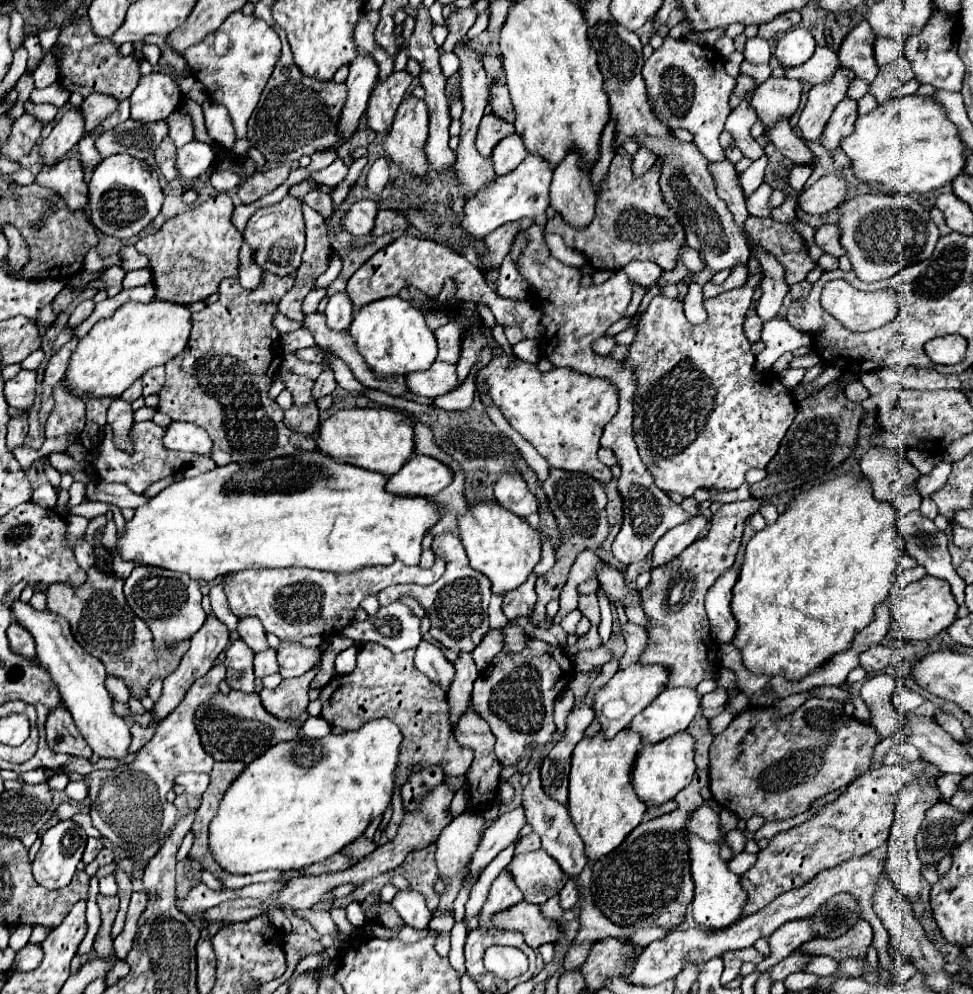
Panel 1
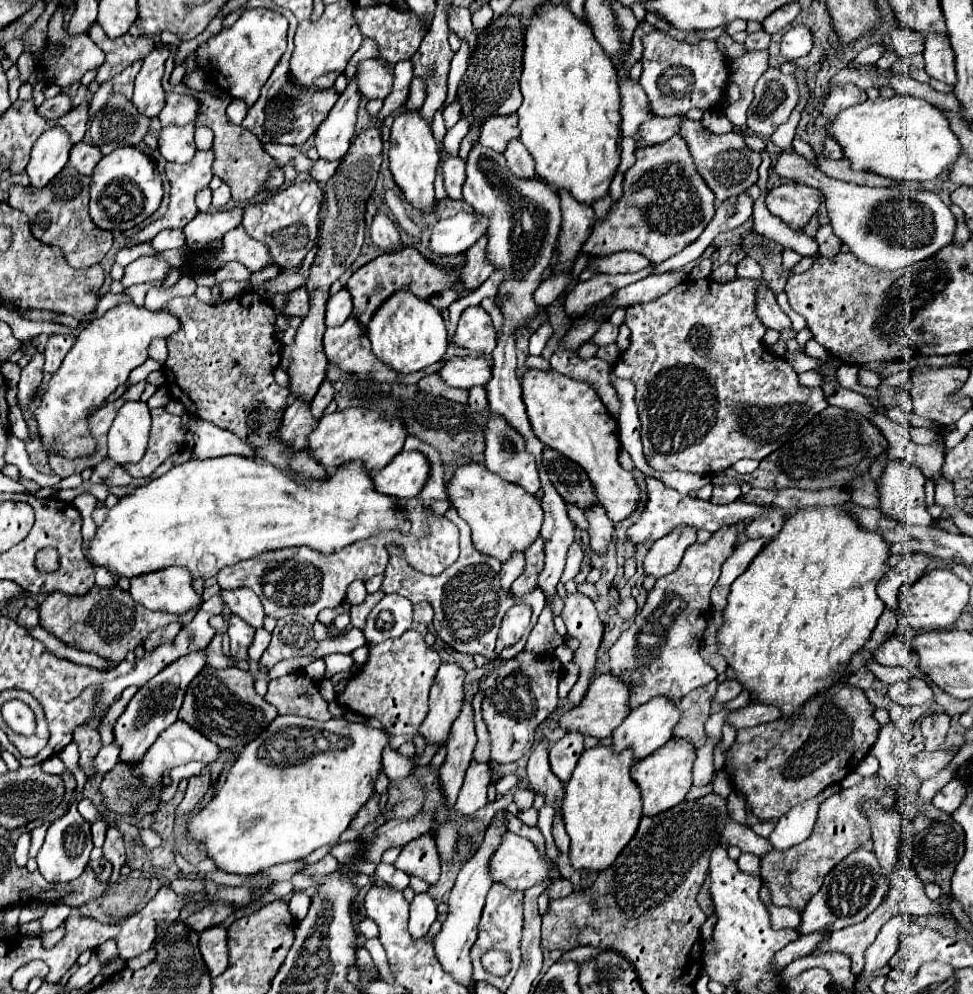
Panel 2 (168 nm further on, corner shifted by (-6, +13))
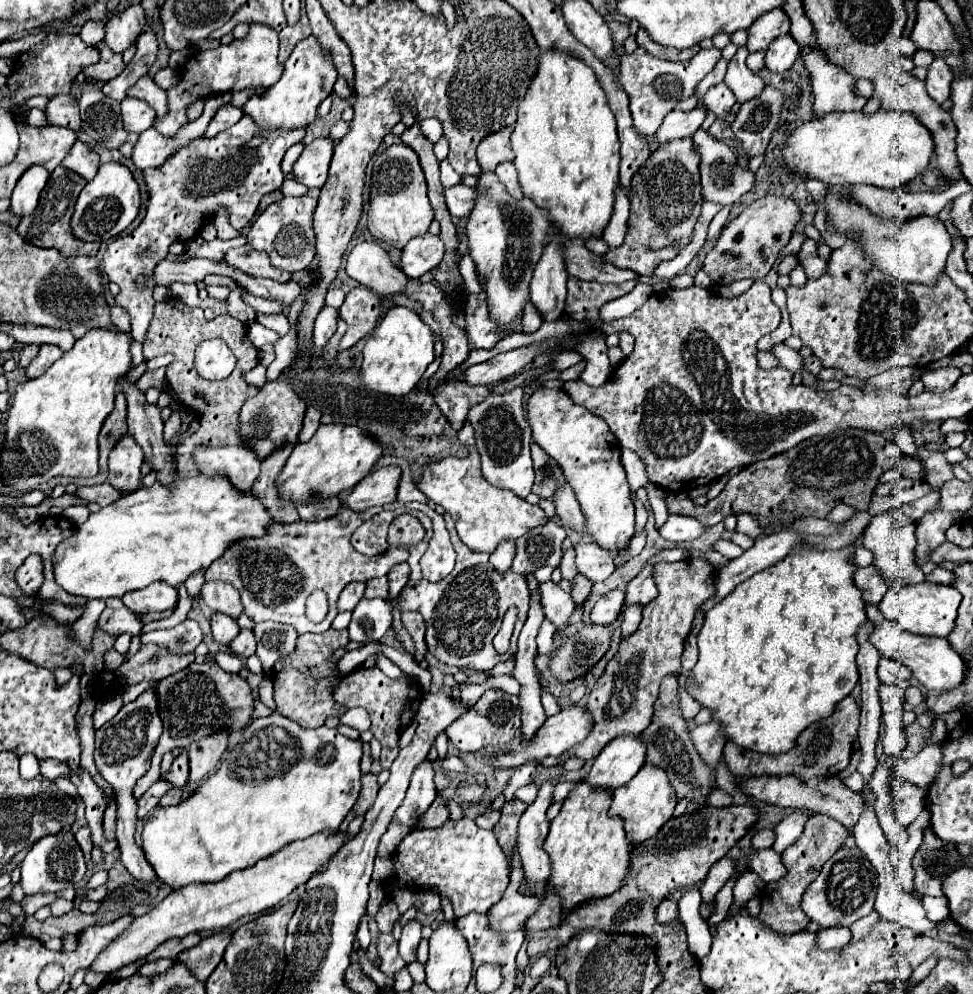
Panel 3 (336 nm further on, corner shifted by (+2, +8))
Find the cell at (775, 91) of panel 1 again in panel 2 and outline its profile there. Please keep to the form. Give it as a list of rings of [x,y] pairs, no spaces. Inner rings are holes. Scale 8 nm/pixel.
[[[768,69],[754,87],[754,99],[748,107],[748,129],[760,137],[770,137],[782,123],[788,121],[792,109],[798,103],[798,89],[792,75],[780,73],[780,69]]]

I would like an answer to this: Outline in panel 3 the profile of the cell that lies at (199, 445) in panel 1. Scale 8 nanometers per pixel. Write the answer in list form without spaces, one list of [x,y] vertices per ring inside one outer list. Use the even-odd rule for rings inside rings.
[[[250,444],[238,446],[196,446],[192,458],[202,474],[214,476],[222,474],[230,478],[230,482],[238,490],[250,490],[258,472],[260,472],[260,458],[250,448]]]

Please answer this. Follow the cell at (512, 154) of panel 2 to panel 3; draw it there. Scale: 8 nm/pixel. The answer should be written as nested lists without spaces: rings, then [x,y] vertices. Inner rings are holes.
[[[512,162],[498,164],[498,168],[494,172],[498,174],[498,178],[502,178],[502,184],[506,186],[506,190],[512,196],[522,196],[522,190],[520,190],[520,184],[518,184],[518,172],[516,172]]]

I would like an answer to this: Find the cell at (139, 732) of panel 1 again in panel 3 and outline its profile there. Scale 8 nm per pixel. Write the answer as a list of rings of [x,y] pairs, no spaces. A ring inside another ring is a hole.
[[[30,754],[20,756],[20,774],[24,778],[38,776],[40,774],[40,762],[38,762],[38,758],[36,756],[30,756]]]

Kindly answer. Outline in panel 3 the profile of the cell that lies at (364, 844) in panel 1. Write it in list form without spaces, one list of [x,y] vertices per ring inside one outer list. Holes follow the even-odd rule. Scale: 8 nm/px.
[[[372,774],[362,776],[362,790],[360,790],[360,796],[354,804],[354,816],[362,816],[368,808],[372,808],[374,800],[376,800],[376,792],[378,792],[376,776],[372,776]]]

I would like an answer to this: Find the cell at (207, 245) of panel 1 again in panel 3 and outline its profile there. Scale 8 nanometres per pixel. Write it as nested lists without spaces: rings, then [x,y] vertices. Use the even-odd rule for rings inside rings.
[[[244,244],[244,246],[236,248],[236,250],[228,250],[226,256],[224,256],[224,260],[232,268],[236,268],[236,270],[248,274],[248,276],[272,278],[272,280],[278,280],[278,282],[290,280],[290,272],[274,268],[270,264],[270,258],[266,256],[266,252],[258,252],[258,250],[250,248],[248,244]]]

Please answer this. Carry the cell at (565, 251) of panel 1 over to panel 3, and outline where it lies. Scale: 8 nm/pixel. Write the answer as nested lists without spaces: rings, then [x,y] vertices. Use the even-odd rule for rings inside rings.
[[[430,232],[416,236],[410,240],[402,252],[402,272],[410,278],[420,278],[428,270],[436,268],[444,258],[444,242],[440,236],[432,236]]]

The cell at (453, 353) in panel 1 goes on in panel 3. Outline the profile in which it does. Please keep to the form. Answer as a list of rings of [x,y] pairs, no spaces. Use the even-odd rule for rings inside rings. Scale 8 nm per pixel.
[[[484,292],[480,296],[468,296],[466,302],[466,334],[468,340],[474,348],[494,348],[496,340],[494,340],[494,326],[490,324],[488,318],[488,308],[486,308],[486,296]]]

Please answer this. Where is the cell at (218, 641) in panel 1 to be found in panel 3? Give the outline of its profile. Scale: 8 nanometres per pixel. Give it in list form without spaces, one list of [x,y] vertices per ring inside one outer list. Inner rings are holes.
[[[154,688],[144,690],[134,702],[124,704],[122,710],[106,722],[102,728],[96,730],[96,750],[94,750],[94,762],[102,778],[116,790],[116,804],[118,804],[118,820],[116,820],[116,840],[120,844],[120,860],[128,868],[128,872],[138,880],[158,880],[154,874],[154,868],[148,864],[144,852],[134,842],[136,832],[136,812],[138,804],[132,794],[136,780],[146,774],[150,768],[150,758],[154,754],[154,748],[158,744],[158,738],[162,734],[162,720],[160,720],[160,706],[158,696]]]

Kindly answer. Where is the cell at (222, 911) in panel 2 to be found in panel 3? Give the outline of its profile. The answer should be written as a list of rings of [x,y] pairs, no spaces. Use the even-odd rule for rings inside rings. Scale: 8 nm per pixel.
[[[188,934],[188,936],[182,936],[182,938],[172,938],[172,940],[166,940],[162,942],[152,954],[146,956],[146,960],[158,960],[158,958],[170,958],[174,960],[182,950],[188,950],[192,946],[196,946],[200,942],[200,934]]]

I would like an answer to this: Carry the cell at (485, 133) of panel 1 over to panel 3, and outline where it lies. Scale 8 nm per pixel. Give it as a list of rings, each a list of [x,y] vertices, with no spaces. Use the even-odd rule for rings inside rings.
[[[500,128],[498,132],[486,136],[476,154],[478,154],[478,162],[482,166],[482,170],[494,170],[496,164],[500,164],[502,160],[514,160],[514,152],[510,146],[510,132],[512,128]]]

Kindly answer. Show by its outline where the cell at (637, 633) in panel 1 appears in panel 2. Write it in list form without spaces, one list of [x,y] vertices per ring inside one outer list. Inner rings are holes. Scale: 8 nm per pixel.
[[[628,597],[628,599],[618,599],[616,613],[618,613],[622,619],[632,619],[632,617],[636,615],[636,601],[634,601],[632,597]]]

